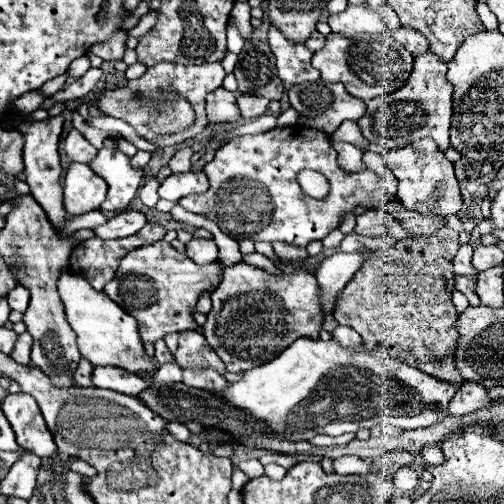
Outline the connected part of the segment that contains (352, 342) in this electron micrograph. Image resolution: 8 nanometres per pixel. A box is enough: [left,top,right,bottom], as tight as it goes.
[333,326,361,348]

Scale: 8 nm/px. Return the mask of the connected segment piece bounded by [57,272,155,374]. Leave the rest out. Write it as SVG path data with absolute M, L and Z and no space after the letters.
M65 272L59 278L59 294L65 304L67 322L77 334L77 346L83 358L93 366L119 366L131 374L153 374L155 364L147 356L137 322L123 308L119 308L105 292L97 292L91 284L77 274Z

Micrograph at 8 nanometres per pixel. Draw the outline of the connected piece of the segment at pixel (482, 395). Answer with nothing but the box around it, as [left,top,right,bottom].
[449,382,497,414]

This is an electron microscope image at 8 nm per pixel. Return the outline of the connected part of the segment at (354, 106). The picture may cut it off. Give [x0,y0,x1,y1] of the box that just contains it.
[289,80,365,134]

